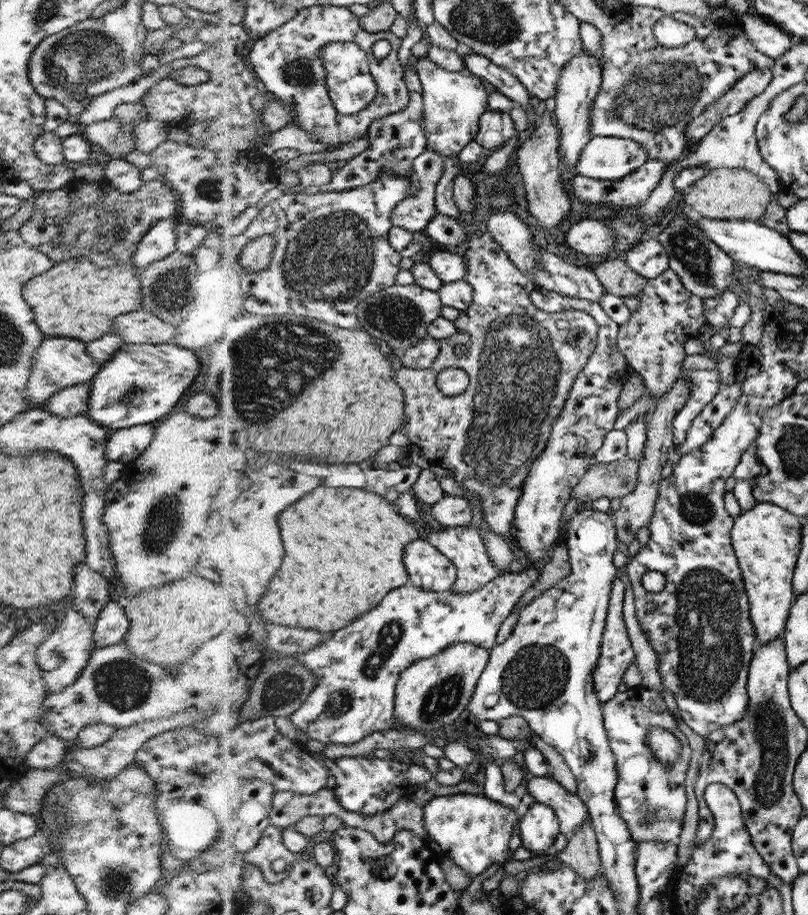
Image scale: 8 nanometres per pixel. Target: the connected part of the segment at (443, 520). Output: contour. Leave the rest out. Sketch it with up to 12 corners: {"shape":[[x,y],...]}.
{"shape":[[447,495],[430,510],[446,527],[468,527],[470,500]]}

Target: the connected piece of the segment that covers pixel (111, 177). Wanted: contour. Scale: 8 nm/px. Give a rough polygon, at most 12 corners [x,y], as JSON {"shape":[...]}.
{"shape":[[111,158],[104,178],[120,192],[136,192],[145,183],[142,170]]}

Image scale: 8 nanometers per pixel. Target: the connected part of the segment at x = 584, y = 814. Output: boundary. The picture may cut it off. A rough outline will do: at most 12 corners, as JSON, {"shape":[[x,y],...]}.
{"shape":[[550,777],[523,787],[560,818],[568,838],[590,817],[583,800]]}

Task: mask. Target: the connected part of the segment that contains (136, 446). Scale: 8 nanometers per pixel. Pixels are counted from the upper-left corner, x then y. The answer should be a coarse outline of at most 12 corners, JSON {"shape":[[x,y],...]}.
{"shape":[[155,424],[110,432],[109,462],[128,462],[146,451]]}

